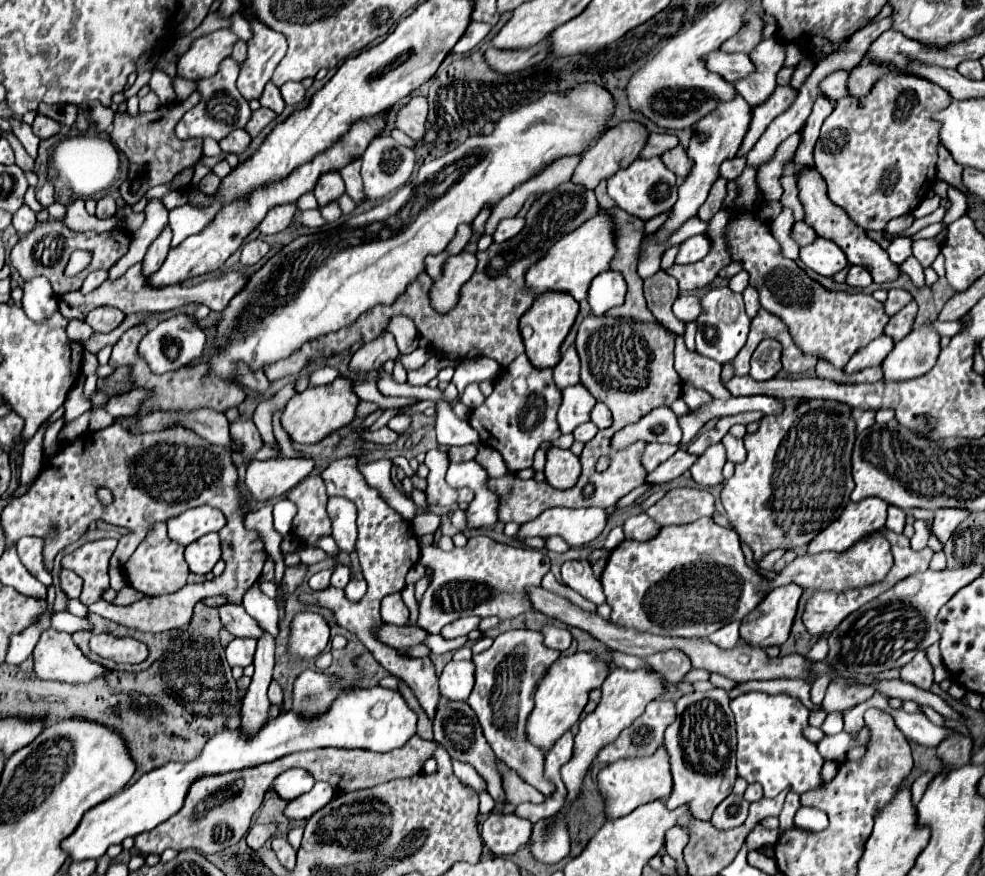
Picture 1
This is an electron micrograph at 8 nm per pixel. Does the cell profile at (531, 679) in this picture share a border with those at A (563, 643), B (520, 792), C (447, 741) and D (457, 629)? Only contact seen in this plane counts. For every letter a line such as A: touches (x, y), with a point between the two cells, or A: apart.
A: touches (547, 646)
B: touches (521, 777)
C: touches (482, 730)
D: apart

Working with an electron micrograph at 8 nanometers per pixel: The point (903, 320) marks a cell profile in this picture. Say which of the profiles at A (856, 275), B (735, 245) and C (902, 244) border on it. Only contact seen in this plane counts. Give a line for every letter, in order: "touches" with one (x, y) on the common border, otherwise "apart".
A: apart
B: touches (885, 325)
C: apart

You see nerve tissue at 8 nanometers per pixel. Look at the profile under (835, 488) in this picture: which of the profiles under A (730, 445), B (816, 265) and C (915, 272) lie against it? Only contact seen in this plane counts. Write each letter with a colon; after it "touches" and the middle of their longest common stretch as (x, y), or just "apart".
A: touches (746, 452)
B: apart
C: apart

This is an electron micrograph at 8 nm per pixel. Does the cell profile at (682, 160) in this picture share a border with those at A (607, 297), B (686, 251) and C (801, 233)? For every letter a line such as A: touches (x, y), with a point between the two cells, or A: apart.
A: apart
B: apart
C: apart

